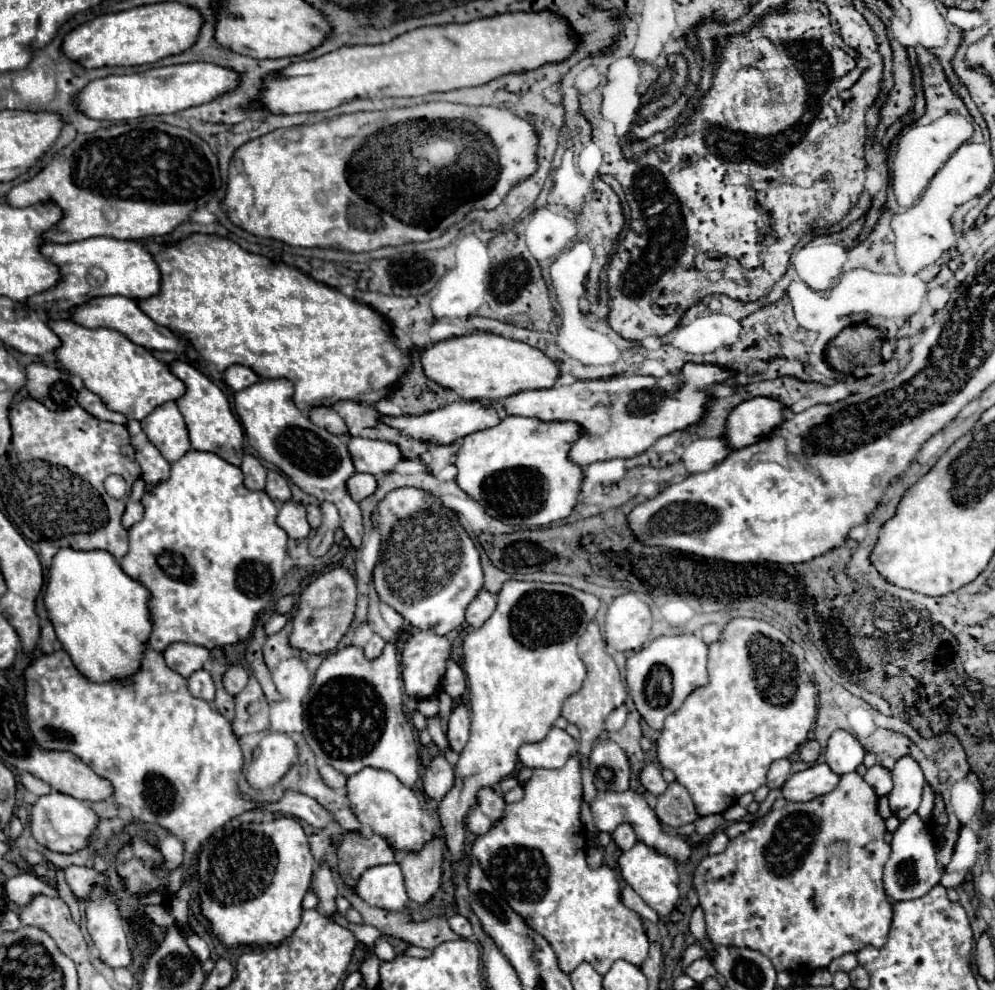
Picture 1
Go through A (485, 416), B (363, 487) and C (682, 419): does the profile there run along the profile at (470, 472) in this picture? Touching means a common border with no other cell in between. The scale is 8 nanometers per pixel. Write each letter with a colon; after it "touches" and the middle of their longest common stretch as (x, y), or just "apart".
A: touches (483, 429)
B: apart
C: touches (557, 422)

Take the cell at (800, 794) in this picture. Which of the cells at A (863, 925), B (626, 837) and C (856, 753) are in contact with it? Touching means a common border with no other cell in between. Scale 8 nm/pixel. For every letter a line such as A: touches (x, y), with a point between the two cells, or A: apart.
A: touches (812, 798)
B: apart
C: touches (831, 769)

